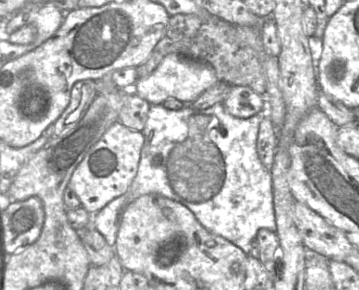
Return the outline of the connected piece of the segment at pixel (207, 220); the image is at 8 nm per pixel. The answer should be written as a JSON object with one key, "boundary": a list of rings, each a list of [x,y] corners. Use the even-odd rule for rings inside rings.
{"boundary":[[[221,103],[203,110],[191,106],[173,110],[165,108],[162,104],[151,105],[142,130],[145,140],[137,174],[125,194],[92,214],[93,228],[114,247],[127,206],[142,195],[155,193],[185,205],[208,231],[227,239],[247,255],[250,254],[259,230],[276,230],[272,177],[260,161],[256,147],[259,125],[263,118],[260,113],[249,118],[234,117]]]}

